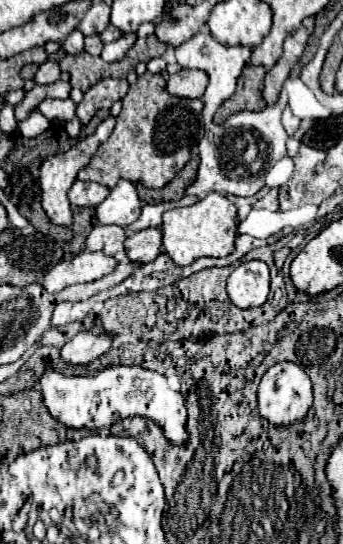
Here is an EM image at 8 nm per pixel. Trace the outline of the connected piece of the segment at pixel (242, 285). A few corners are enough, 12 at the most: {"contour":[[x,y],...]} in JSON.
{"contour":[[239,264],[227,278],[237,308],[261,306],[269,294],[269,268]]}

